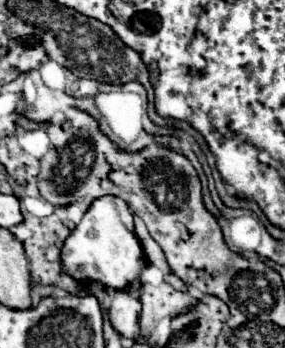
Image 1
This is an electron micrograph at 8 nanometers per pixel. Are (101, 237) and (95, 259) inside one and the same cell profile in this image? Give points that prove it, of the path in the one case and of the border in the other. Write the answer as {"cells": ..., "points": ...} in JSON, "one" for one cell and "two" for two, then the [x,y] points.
{"cells":"one","points":[[101,248]]}

